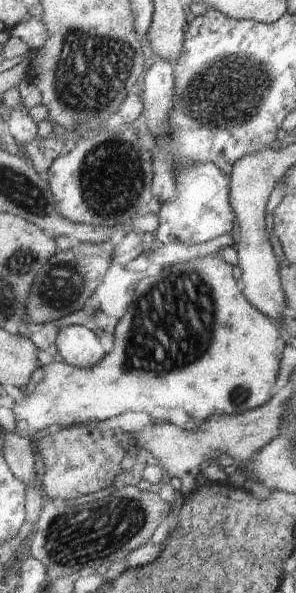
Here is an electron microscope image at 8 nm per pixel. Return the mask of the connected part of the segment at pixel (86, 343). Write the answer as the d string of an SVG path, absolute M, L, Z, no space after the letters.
M71 325L64 328L60 332L57 346L63 359L79 368L88 369L100 365L108 356L92 325Z

